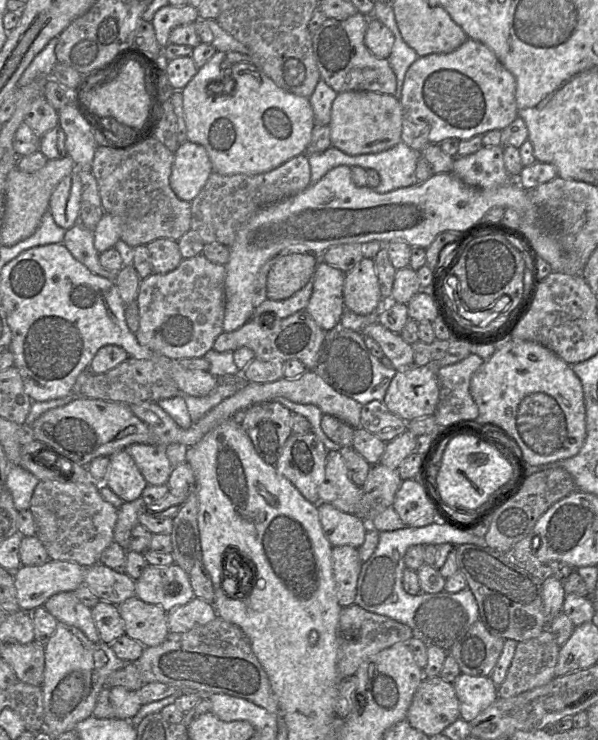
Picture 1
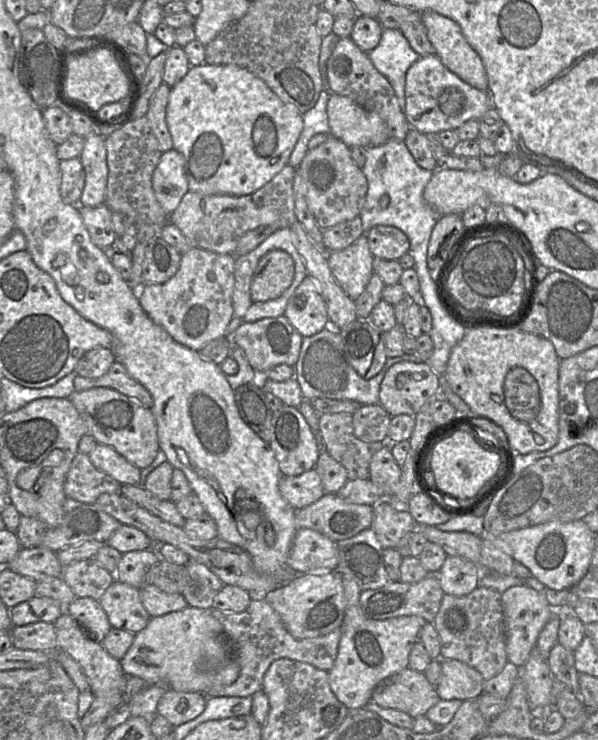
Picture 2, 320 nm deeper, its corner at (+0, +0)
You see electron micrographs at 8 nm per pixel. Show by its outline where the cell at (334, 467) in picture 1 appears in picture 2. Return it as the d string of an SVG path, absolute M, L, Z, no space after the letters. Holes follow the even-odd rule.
M315 468L298 476L283 476L279 482L279 491L296 510L315 503L325 494L321 478Z

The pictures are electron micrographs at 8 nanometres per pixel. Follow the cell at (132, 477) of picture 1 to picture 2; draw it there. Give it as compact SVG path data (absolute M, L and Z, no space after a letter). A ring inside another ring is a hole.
M98 443L88 454L91 463L121 485L138 485L141 470L130 463L114 448Z

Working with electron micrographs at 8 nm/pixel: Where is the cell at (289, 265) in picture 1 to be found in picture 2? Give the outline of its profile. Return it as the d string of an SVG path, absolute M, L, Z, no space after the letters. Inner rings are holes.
M271 250L261 257L250 283L252 303L278 298L290 286L294 262L283 250Z

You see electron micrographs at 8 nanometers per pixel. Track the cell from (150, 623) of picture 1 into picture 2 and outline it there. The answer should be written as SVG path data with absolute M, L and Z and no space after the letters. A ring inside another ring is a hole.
M116 579L100 597L99 603L112 628L136 634L151 618L142 604L139 589Z

